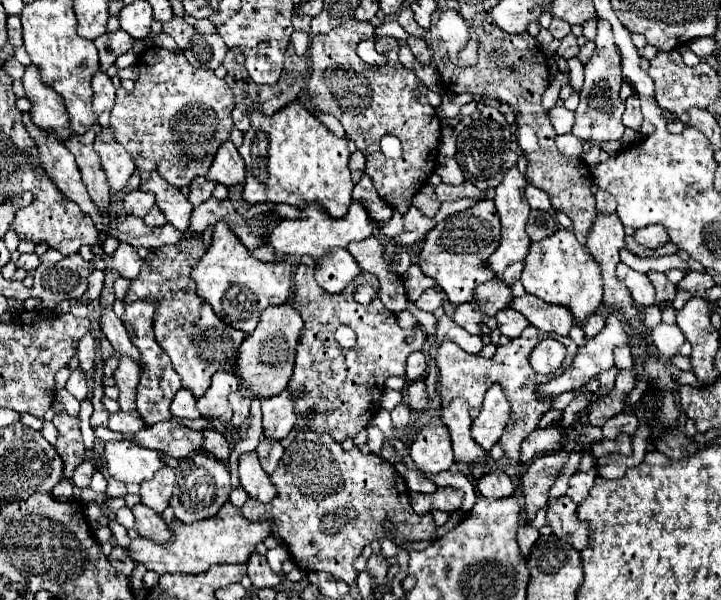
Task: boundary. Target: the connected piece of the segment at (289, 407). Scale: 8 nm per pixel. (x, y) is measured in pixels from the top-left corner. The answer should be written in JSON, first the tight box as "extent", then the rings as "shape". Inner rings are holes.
{"extent":[261,388,295,440],"shape":[[[285,388],[279,396],[263,398],[261,410],[263,410],[263,430],[267,432],[267,438],[271,440],[285,438],[295,424],[293,392]]]}

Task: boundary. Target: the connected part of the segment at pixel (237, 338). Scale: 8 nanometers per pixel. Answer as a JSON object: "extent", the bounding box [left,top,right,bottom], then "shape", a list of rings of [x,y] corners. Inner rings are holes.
{"extent":[127,236,247,398],"shape":[[[191,236],[191,240],[181,240],[179,244],[167,244],[149,250],[143,260],[141,272],[127,290],[127,300],[135,302],[139,298],[155,298],[159,302],[155,316],[155,338],[165,354],[171,358],[175,372],[181,376],[181,386],[191,390],[195,398],[201,398],[215,372],[235,372],[237,354],[247,338],[243,330],[225,324],[213,308],[197,296],[197,284],[191,278],[193,266],[207,252],[203,238]]]}

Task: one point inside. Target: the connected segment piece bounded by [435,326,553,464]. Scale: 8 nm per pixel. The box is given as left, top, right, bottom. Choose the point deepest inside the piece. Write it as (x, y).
(461, 375)

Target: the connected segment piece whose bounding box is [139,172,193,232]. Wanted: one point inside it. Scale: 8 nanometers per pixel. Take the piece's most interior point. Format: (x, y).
(174, 204)

